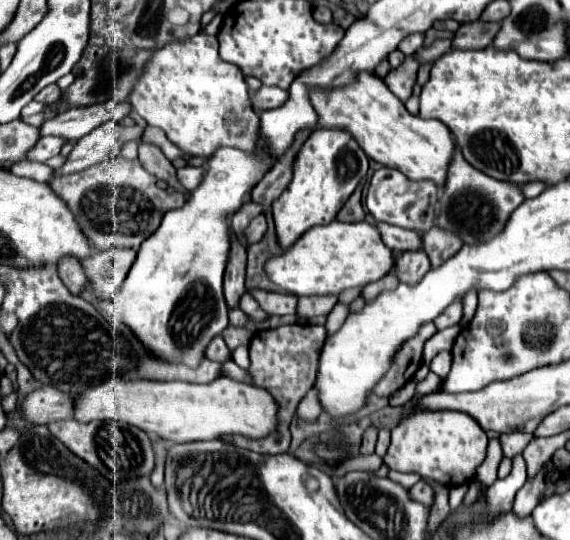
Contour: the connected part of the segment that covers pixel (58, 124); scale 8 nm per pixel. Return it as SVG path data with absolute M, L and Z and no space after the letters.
M109 99L107 103L97 103L91 107L71 107L65 113L59 113L53 119L47 119L39 129L39 137L55 135L55 137L77 141L83 135L91 133L95 127L111 119L115 121L123 119L129 111L131 107L127 103L117 103L115 99Z

